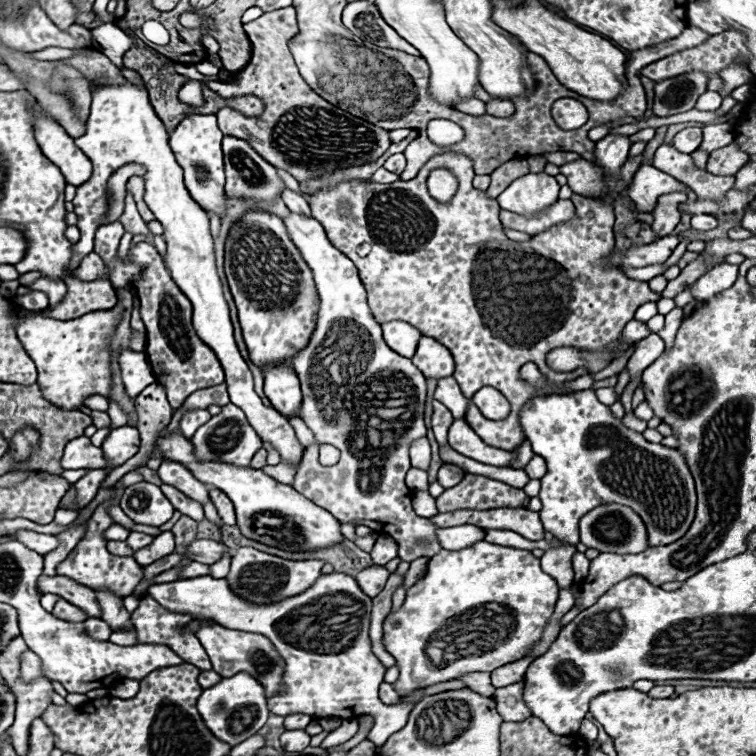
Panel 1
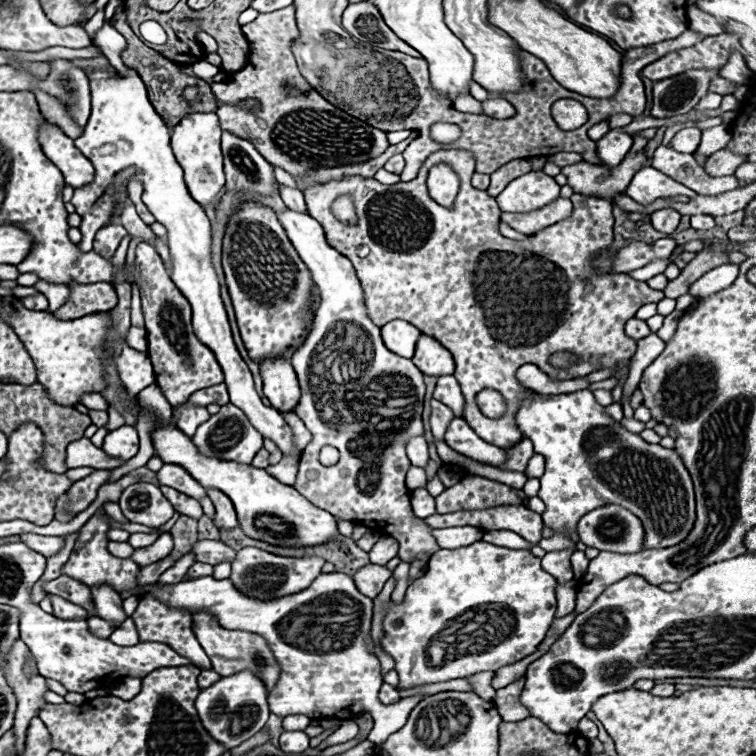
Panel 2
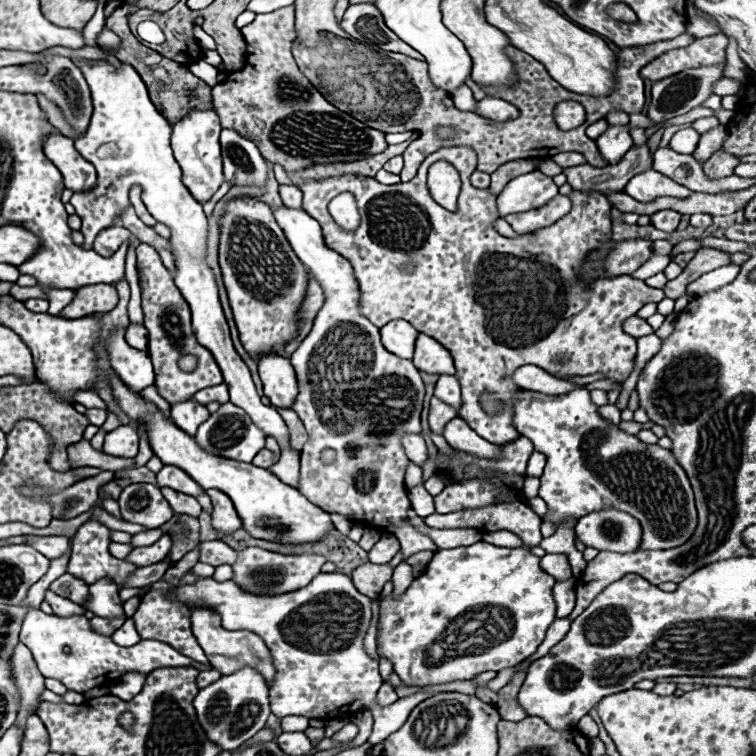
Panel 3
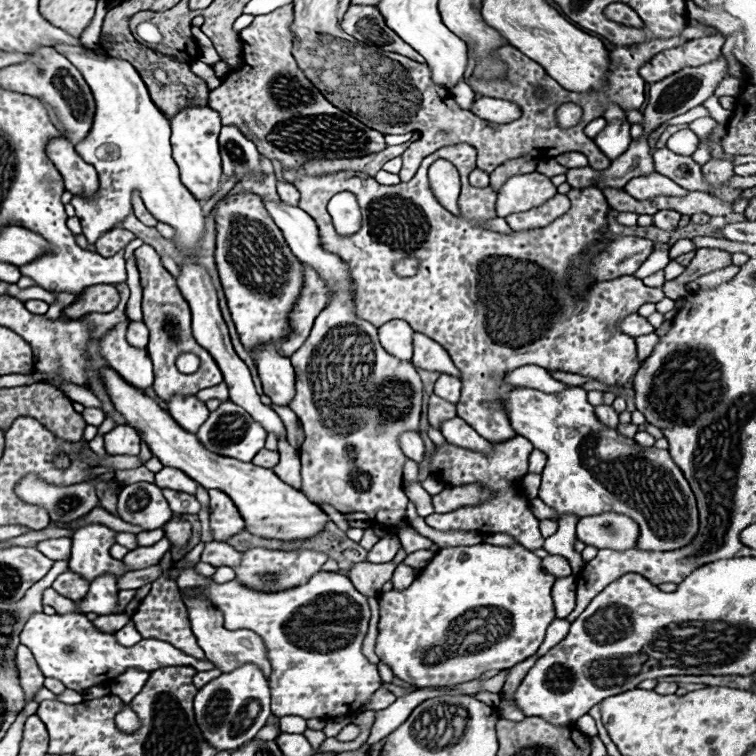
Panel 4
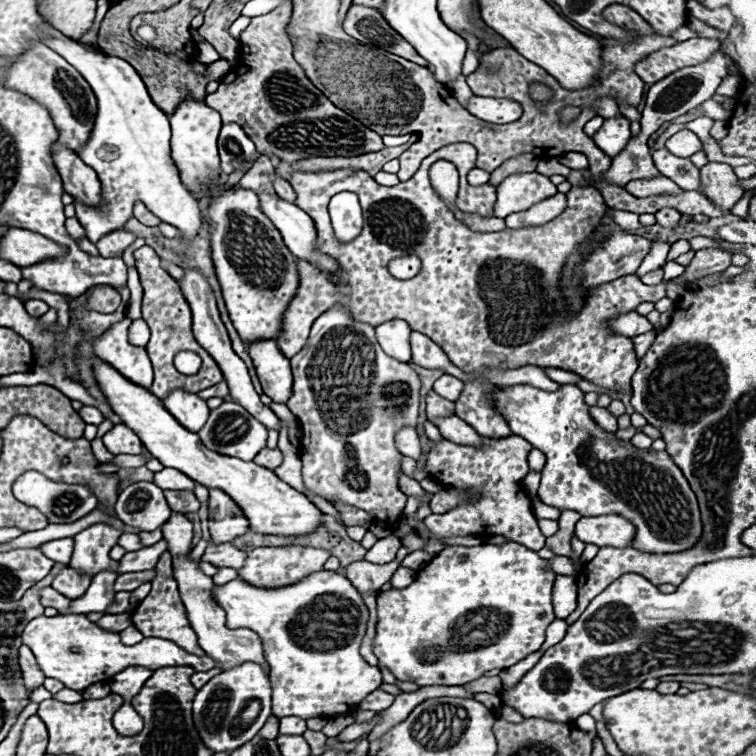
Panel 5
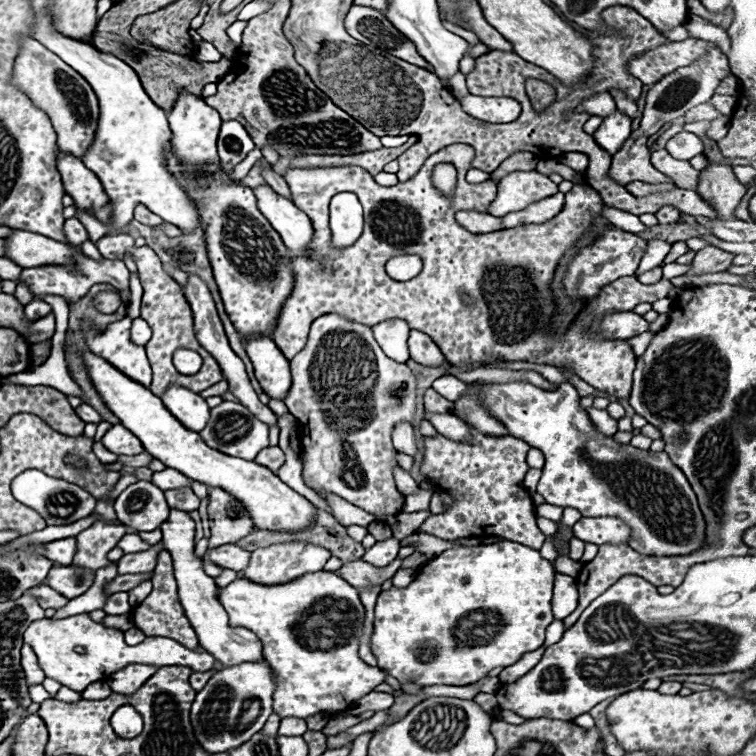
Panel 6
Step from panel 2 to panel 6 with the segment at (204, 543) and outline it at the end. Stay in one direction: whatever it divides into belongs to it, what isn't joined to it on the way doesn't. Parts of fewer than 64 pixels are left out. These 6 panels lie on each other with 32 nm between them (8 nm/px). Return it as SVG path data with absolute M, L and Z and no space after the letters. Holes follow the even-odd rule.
M234 544L210 548L204 554L204 560L214 562L220 568L230 568L230 570L236 570L236 572L240 572L240 570L244 570L244 566L248 566L248 558L250 558L250 552L246 552L246 550L242 550Z

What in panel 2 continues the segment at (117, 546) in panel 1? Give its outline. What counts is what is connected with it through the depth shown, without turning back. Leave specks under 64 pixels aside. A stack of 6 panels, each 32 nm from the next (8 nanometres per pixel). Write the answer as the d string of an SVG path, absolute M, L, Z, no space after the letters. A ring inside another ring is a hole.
M110 541L108 551L118 558L128 558L132 555L134 549L127 542Z

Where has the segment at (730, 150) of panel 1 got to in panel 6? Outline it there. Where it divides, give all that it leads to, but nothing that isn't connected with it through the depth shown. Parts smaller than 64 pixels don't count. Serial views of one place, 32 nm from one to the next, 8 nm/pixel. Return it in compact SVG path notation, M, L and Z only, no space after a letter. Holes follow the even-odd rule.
M708 164L700 172L700 184L696 190L706 202L710 202L722 218L732 218L734 208L746 194L746 188L738 182L728 164Z

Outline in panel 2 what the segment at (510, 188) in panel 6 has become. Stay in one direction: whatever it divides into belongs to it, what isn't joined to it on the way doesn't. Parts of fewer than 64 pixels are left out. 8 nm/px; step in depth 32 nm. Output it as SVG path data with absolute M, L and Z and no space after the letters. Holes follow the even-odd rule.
M528 172L512 180L500 196L496 196L502 212L528 214L540 210L558 198L560 186L556 180L544 172Z

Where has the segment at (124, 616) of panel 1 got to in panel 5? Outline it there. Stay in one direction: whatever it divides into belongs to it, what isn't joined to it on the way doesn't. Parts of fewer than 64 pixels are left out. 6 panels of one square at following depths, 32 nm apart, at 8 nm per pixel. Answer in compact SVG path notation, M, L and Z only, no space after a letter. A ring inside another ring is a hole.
M106 570L94 576L92 586L86 594L78 600L72 600L72 608L66 614L88 614L88 612L102 612L106 614L108 606L114 602L114 580L118 574Z

